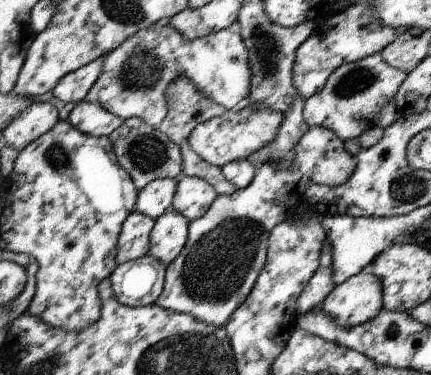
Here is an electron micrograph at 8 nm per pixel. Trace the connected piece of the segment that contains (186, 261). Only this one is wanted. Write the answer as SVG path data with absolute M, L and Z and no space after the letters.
M309 126L295 145L294 164L289 169L283 169L283 161L267 161L258 168L254 180L245 189L237 189L231 195L218 195L203 217L190 221L189 239L181 255L168 268L166 288L158 299L159 305L175 313L189 314L200 322L224 326L231 313L247 299L263 269L271 230L295 213L297 203L306 197L307 187L311 187L311 183L339 187L356 171L358 161L345 150L344 142L326 126Z

